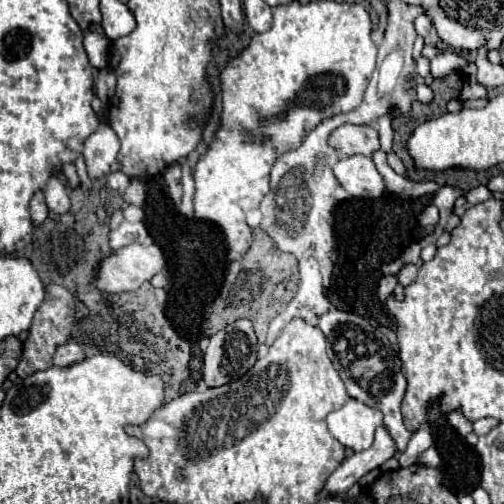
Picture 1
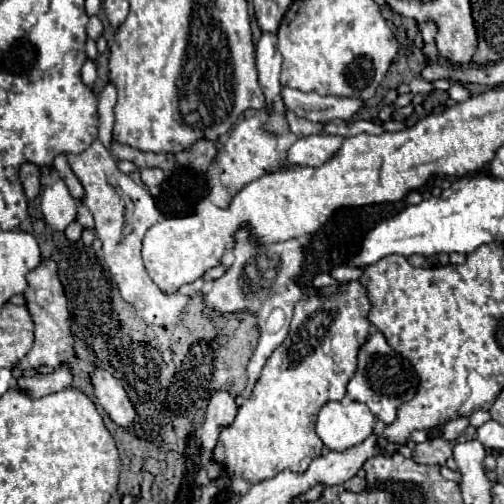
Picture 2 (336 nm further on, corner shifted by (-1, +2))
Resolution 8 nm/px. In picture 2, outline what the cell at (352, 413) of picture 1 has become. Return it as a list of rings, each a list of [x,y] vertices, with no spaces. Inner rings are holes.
[[[355,400],[327,402],[317,416],[315,430],[329,450],[343,452],[361,444],[373,434],[375,416],[371,410]]]

